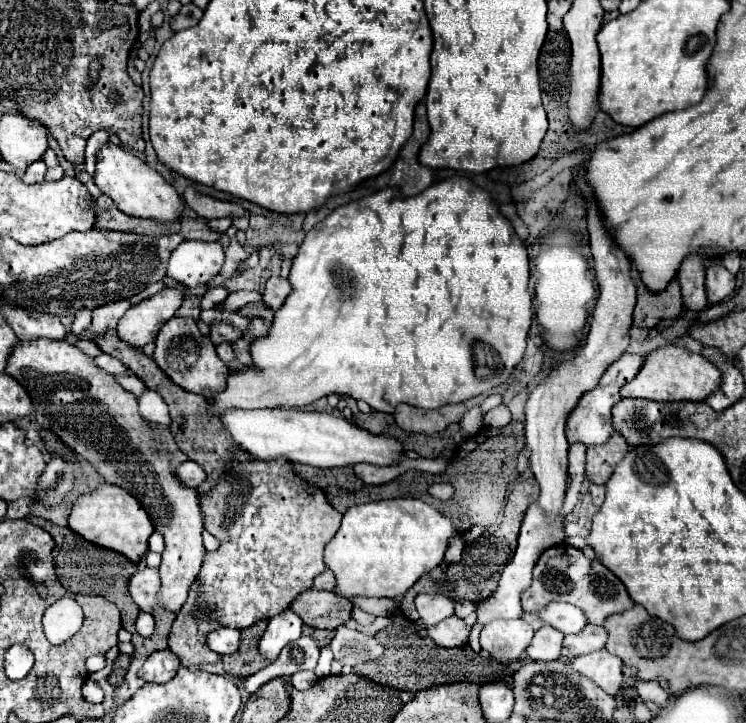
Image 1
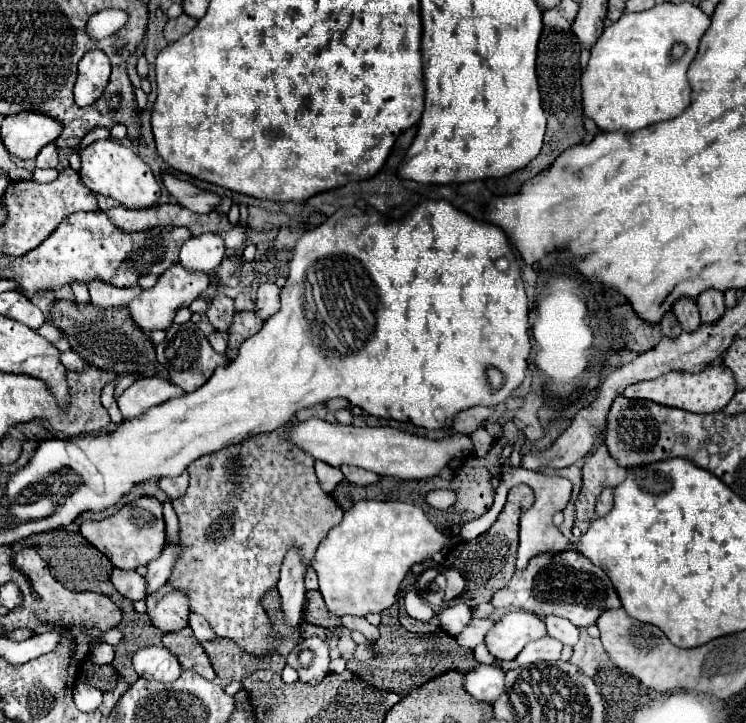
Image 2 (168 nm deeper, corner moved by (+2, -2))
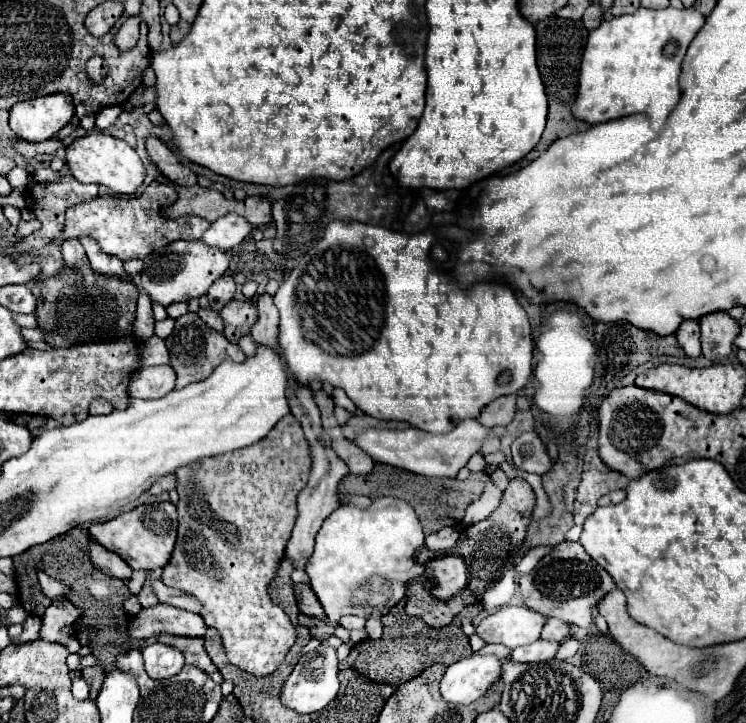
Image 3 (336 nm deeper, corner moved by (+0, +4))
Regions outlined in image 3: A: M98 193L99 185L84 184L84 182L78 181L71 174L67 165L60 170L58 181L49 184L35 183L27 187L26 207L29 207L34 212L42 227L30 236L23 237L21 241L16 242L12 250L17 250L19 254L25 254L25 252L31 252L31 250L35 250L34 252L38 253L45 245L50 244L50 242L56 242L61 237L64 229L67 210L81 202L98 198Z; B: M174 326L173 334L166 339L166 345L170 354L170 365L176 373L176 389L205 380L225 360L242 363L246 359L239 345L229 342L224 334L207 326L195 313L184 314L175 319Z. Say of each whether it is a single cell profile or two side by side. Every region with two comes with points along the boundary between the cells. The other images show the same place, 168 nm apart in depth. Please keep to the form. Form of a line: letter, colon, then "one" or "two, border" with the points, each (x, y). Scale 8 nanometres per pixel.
A: one
B: one

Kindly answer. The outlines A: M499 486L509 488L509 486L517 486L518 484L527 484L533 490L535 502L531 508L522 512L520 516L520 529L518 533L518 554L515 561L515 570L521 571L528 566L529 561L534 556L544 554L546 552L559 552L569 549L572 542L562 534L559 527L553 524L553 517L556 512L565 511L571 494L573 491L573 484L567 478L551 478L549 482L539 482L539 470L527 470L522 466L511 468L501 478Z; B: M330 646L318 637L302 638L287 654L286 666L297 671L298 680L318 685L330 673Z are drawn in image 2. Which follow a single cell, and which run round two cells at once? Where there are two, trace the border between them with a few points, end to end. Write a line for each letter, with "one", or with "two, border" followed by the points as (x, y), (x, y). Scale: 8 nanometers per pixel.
A: one
B: one

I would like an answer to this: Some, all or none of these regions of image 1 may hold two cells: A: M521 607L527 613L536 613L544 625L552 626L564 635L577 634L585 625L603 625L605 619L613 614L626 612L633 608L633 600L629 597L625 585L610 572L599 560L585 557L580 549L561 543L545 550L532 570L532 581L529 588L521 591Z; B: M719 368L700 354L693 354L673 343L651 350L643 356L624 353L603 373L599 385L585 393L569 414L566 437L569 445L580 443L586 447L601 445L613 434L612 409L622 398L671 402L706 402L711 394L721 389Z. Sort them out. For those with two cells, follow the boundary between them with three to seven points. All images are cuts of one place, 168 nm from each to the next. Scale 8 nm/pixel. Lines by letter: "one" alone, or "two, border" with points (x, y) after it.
A: two, border (535, 612), (552, 601), (564, 601), (579, 608), (588, 622)
B: two, border (643, 356), (641, 367), (636, 376), (619, 390), (619, 394), (622, 397)

